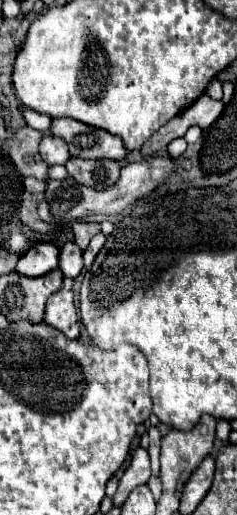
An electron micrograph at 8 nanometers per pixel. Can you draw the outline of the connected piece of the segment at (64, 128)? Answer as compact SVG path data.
M56 118L50 134L64 138L70 154L78 158L124 160L128 154L126 146L122 146L122 138L110 136L110 132L100 128L90 128L74 118Z

